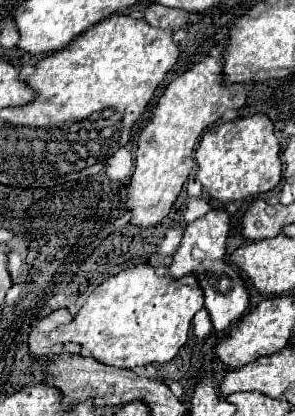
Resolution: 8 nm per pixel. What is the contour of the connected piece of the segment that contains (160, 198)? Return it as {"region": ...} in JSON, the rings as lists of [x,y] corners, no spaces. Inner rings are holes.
{"region":[[[205,58],[191,70],[175,78],[157,106],[151,118],[139,132],[135,172],[131,174],[125,208],[131,212],[131,224],[139,228],[149,228],[161,222],[173,202],[177,200],[189,172],[193,170],[193,152],[203,130],[217,122],[225,110],[241,108],[245,104],[245,84],[233,84],[225,88],[223,82],[223,58]]]}

